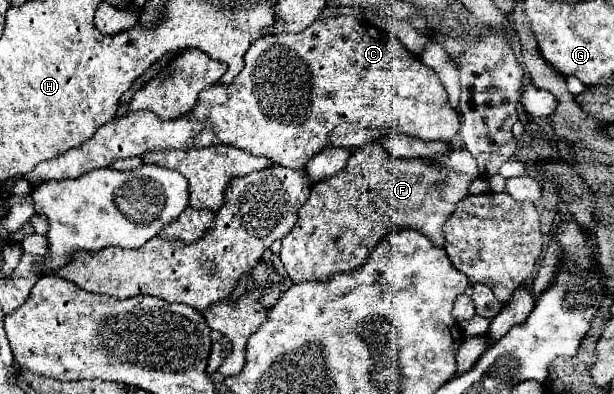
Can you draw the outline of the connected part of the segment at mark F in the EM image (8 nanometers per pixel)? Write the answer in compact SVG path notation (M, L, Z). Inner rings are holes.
M370 142L356 148L348 158L348 164L338 174L322 182L316 182L312 186L308 200L298 210L298 222L294 224L290 234L282 238L280 260L288 272L288 278L296 284L310 282L310 280L324 282L332 274L356 270L364 266L364 262L368 262L368 256L386 234L404 228L422 232L434 246L442 248L444 246L442 224L450 218L456 204L464 196L468 196L468 188L476 178L478 178L478 166L466 148L450 148L446 154L438 156L436 160L392 158L378 142Z

